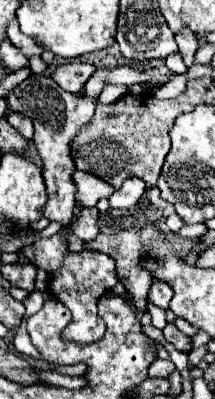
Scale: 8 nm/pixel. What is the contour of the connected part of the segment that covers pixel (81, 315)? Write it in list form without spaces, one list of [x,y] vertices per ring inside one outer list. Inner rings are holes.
[[[84,252],[84,254],[68,254],[64,260],[64,266],[60,272],[56,272],[50,278],[50,290],[52,294],[64,302],[72,314],[72,321],[64,329],[62,335],[68,342],[78,344],[92,344],[101,340],[106,332],[106,324],[96,314],[96,300],[102,294],[102,290],[112,288],[116,284],[116,262],[102,252]]]

